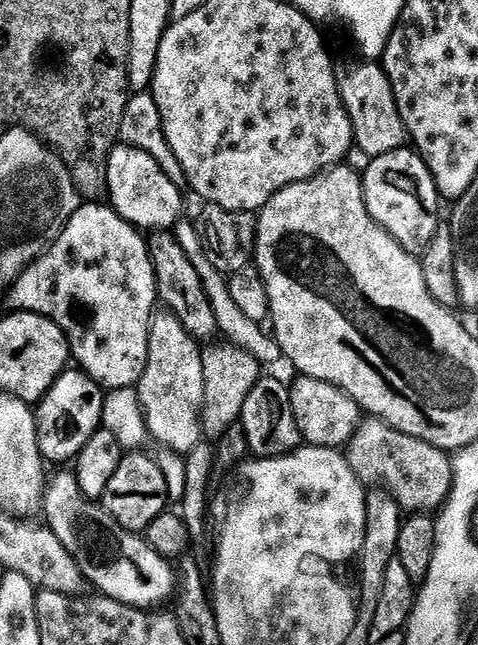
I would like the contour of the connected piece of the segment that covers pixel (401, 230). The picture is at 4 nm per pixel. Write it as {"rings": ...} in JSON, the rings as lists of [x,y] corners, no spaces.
{"rings":[[[403,146],[371,157],[367,163],[364,176],[362,172],[362,193],[372,221],[385,228],[408,252],[416,254],[427,248],[436,236],[436,211],[442,205],[442,197],[420,153]]]}

